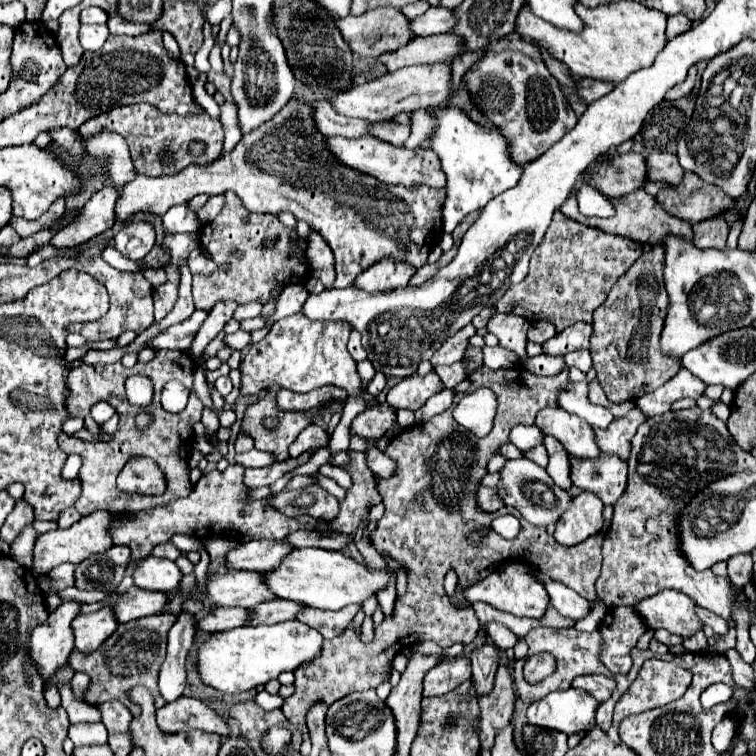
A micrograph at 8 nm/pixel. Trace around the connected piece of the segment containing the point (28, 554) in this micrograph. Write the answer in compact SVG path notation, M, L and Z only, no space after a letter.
M30 524L20 532L18 540L14 544L10 544L10 558L16 560L18 564L22 564L24 568L30 568L30 564L32 564L34 538L36 538L36 532L34 532L34 528Z

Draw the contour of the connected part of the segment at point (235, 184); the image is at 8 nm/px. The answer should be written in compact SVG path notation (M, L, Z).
M288 102L274 118L260 124L254 132L244 134L242 140L234 146L232 152L222 152L218 160L198 166L190 164L178 174L172 176L136 176L132 182L124 186L122 196L116 202L116 220L124 222L128 216L136 212L152 212L152 214L166 214L168 208L176 204L186 204L196 194L224 194L232 190L250 212L290 212L296 218L306 220L314 230L318 230L328 246L334 252L334 268L336 280L332 288L346 288L352 286L356 276L366 270L370 264L382 260L384 256L394 256L396 260L408 262L416 268L426 264L428 252L436 240L440 240L440 226L442 226L442 206L446 200L446 188L406 188L400 184L382 184L376 178L356 172L338 164L332 154L324 148L324 136L316 132L308 104Z

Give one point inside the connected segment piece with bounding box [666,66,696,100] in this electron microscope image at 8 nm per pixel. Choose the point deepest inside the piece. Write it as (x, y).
(683, 89)

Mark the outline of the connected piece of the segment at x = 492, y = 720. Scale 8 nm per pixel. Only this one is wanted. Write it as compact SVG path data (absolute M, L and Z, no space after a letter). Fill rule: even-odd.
M500 664L494 690L488 696L478 700L482 748L490 750L494 746L496 732L510 724L512 712L514 712L514 700L516 700L516 694L514 694L514 680L510 674L510 666Z

